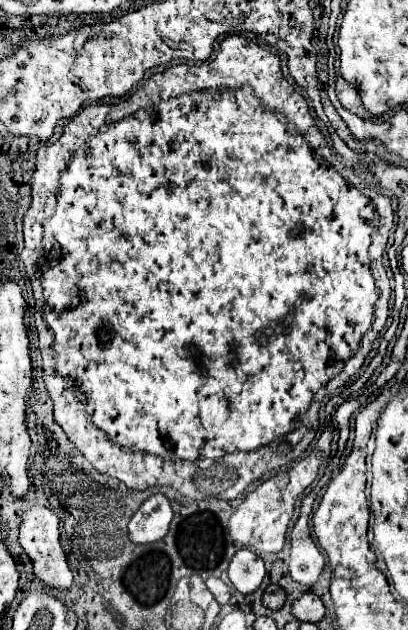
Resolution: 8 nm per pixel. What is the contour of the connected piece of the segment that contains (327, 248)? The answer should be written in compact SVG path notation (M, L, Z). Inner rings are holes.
M240 35L226 37L220 45L220 53L212 61L206 61L202 65L179 64L170 67L162 73L154 73L150 77L150 81L146 81L140 89L136 89L128 99L124 99L120 103L102 103L102 105L84 107L78 115L74 115L64 125L64 133L54 145L38 149L36 171L30 181L32 201L30 201L28 211L24 213L24 249L20 254L20 259L24 261L33 297L36 302L39 302L36 309L38 349L42 353L42 367L44 367L42 379L44 379L50 399L54 403L54 421L64 429L68 439L76 445L78 451L84 453L84 457L94 465L94 469L120 479L128 489L144 491L154 485L182 489L188 483L188 489L186 491L182 489L182 495L186 495L190 499L214 497L214 499L232 501L232 499L238 499L246 491L248 485L258 481L262 477L262 473L290 465L308 449L308 445L316 437L316 427L320 425L318 423L320 401L318 399L312 401L314 393L318 389L320 390L317 393L334 392L343 387L350 380L349 378L359 373L368 353L372 351L374 339L378 337L378 333L384 329L387 323L391 293L390 282L383 264L383 254L388 243L390 227L392 227L391 200L373 190L372 185L358 179L358 175L354 175L354 171L350 171L350 169L342 171L342 173L346 173L346 179L357 185L357 189L354 185L346 183L344 177L328 161L322 159L323 156L333 156L333 152L310 115L306 99L284 79L282 69L280 69L280 57L258 47L254 41L240 37ZM183 93L186 93L184 99L188 97L188 103L186 101L184 103L170 101L168 103L170 107L166 103L162 105L162 109L156 109L156 105L154 105L154 109L148 107L152 101L152 95L157 95L157 102L159 102L160 100L166 101L171 96L180 96ZM368 190L372 190L372 203L366 197L369 193ZM46 323L54 331L54 353L52 353L52 331L48 329ZM156 455L172 455L172 457L180 457L186 461L194 461L198 457L216 459L216 461L188 463L188 479L184 479L184 471L180 471L180 469L172 471L174 461L162 459Z

